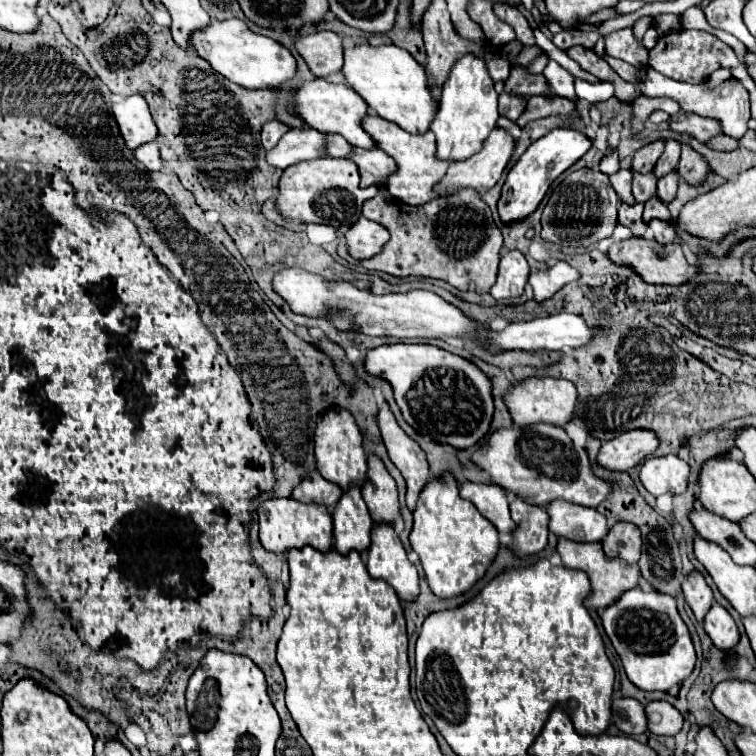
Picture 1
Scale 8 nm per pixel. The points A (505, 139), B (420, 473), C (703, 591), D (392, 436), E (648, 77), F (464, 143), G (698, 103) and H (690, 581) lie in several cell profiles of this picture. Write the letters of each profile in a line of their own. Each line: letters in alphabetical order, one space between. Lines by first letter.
A
B D
C H
E G
F

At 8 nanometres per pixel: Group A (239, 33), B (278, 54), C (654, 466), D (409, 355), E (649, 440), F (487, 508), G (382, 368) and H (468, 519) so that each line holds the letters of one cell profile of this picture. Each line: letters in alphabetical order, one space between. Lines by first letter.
A B
C
D G
E
F
H

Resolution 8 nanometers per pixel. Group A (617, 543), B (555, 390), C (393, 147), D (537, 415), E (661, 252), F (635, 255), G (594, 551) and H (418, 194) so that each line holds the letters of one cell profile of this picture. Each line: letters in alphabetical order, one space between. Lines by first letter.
A
B D
C H
E F
G

